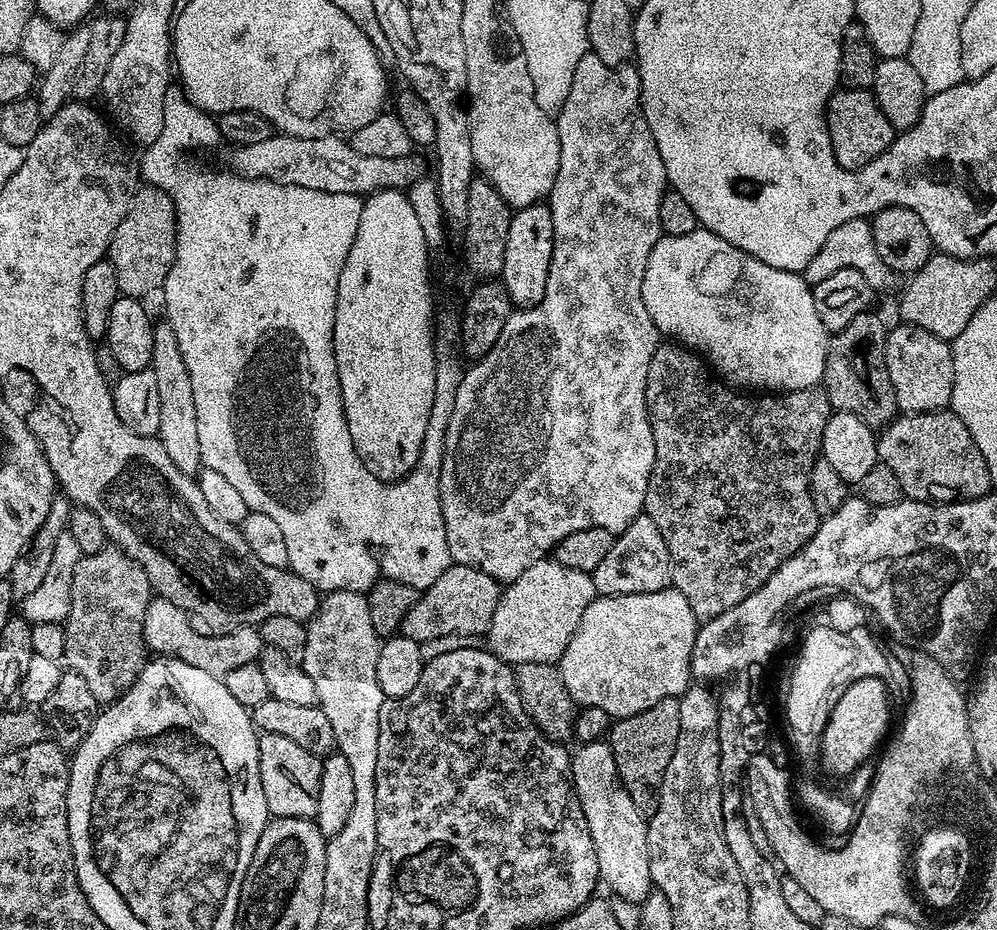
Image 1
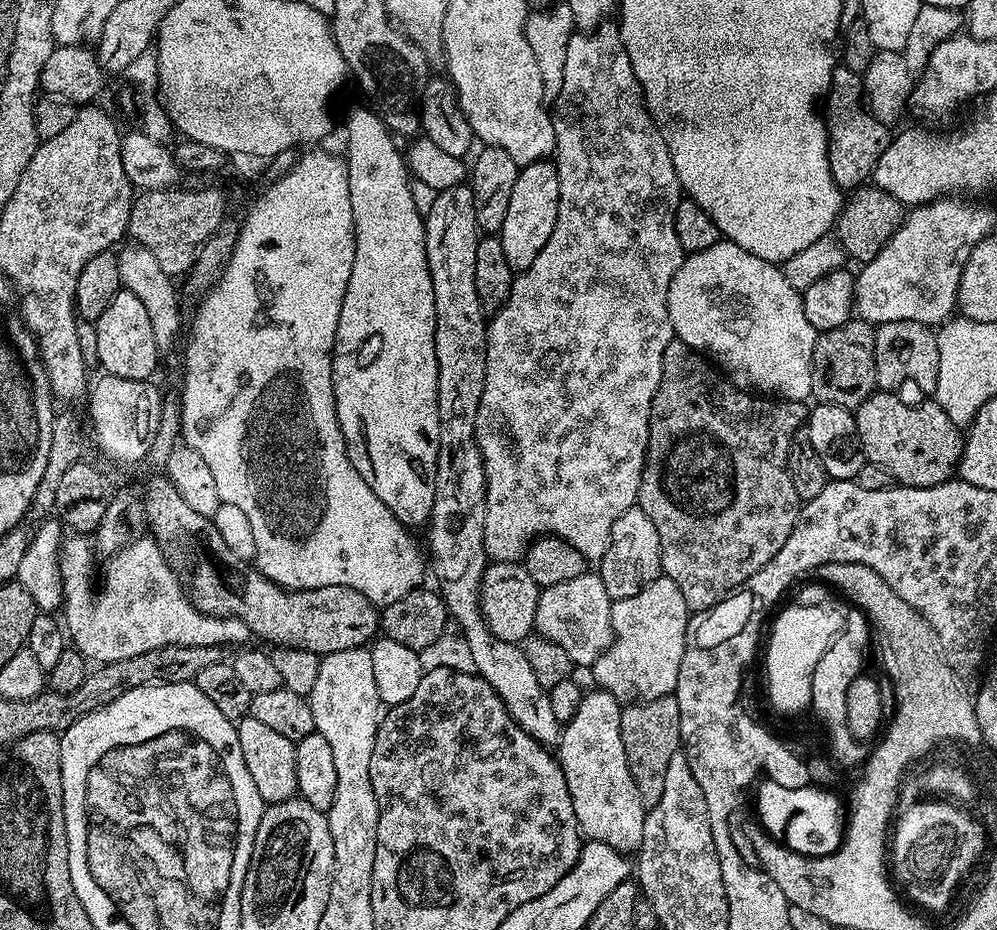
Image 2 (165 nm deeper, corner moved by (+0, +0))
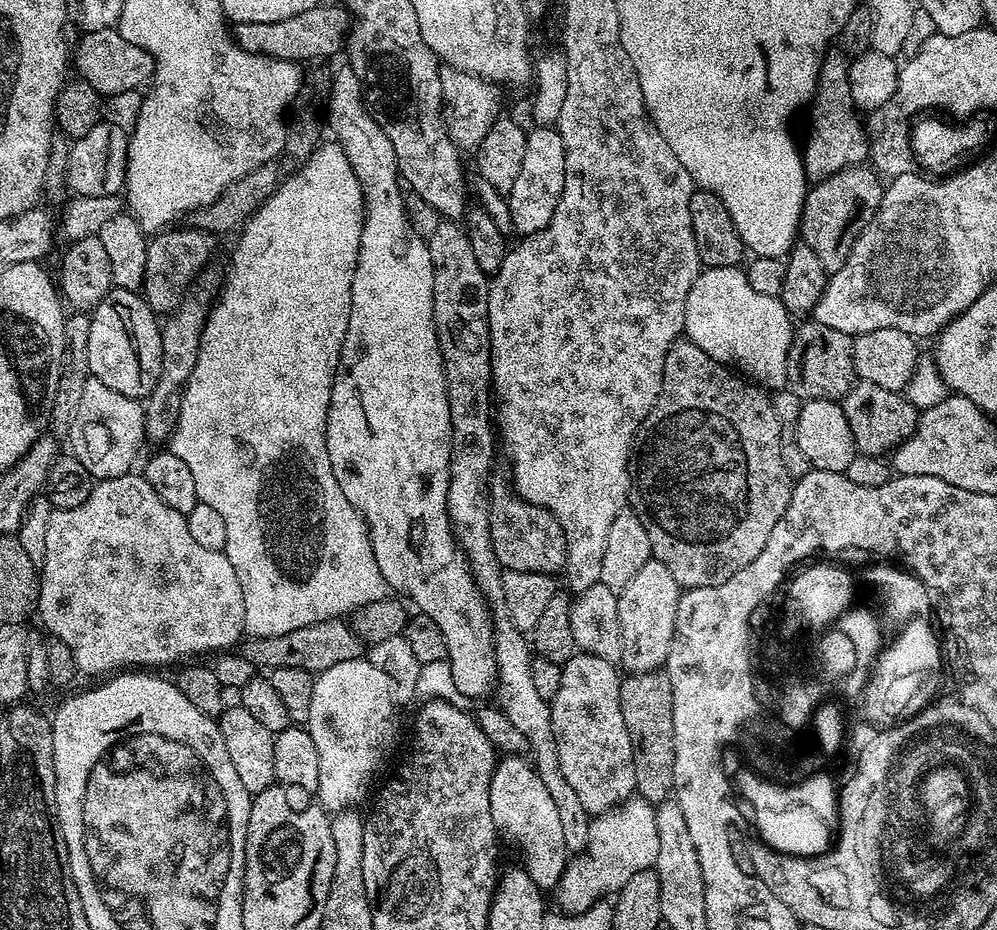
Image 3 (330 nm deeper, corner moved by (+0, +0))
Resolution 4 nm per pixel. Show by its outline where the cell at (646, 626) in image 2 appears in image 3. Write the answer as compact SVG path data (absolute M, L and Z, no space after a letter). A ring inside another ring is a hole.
M653 558L619 592L616 597L622 638L619 663L622 668L624 664L625 673L654 672L667 665L670 642L674 638L674 614L678 614L681 591L670 570Z

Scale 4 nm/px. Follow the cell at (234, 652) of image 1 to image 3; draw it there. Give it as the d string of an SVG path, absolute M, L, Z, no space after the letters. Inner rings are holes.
M142 474L93 483L90 498L82 506L53 510L46 525L46 554L38 571L38 620L40 616L48 636L57 636L70 646L76 671L83 675L103 677L113 670L131 669L131 664L152 670L155 664L199 657L199 652L220 654L239 645L240 636L245 635L242 586L230 558L223 551L201 546L190 535L187 515L166 506Z

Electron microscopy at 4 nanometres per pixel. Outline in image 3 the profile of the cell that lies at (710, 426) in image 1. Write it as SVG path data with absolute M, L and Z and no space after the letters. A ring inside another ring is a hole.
M681 338L670 346L664 363L662 374L662 390L650 410L650 414L640 424L636 439L630 449L630 483L628 498L631 511L636 513L646 526L646 534L650 534L652 555L670 574L674 582L678 582L681 590L698 588L702 584L719 584L721 580L732 576L742 566L754 562L758 554L762 554L762 546L766 546L766 538L770 538L770 530L778 526L778 518L786 514L786 506L792 497L793 477L788 475L780 453L780 423L778 414L774 414L769 393L765 389L749 382L743 375L737 374L727 364L714 362L706 350L698 350L694 342Z

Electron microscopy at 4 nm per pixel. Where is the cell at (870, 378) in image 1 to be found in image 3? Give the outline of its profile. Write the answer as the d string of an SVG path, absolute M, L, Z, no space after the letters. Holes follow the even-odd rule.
M809 322L795 329L792 334L792 345L788 351L787 387L798 394L801 402L805 400L843 401L844 395L857 383L854 370L853 337L834 330L831 326L822 326Z

